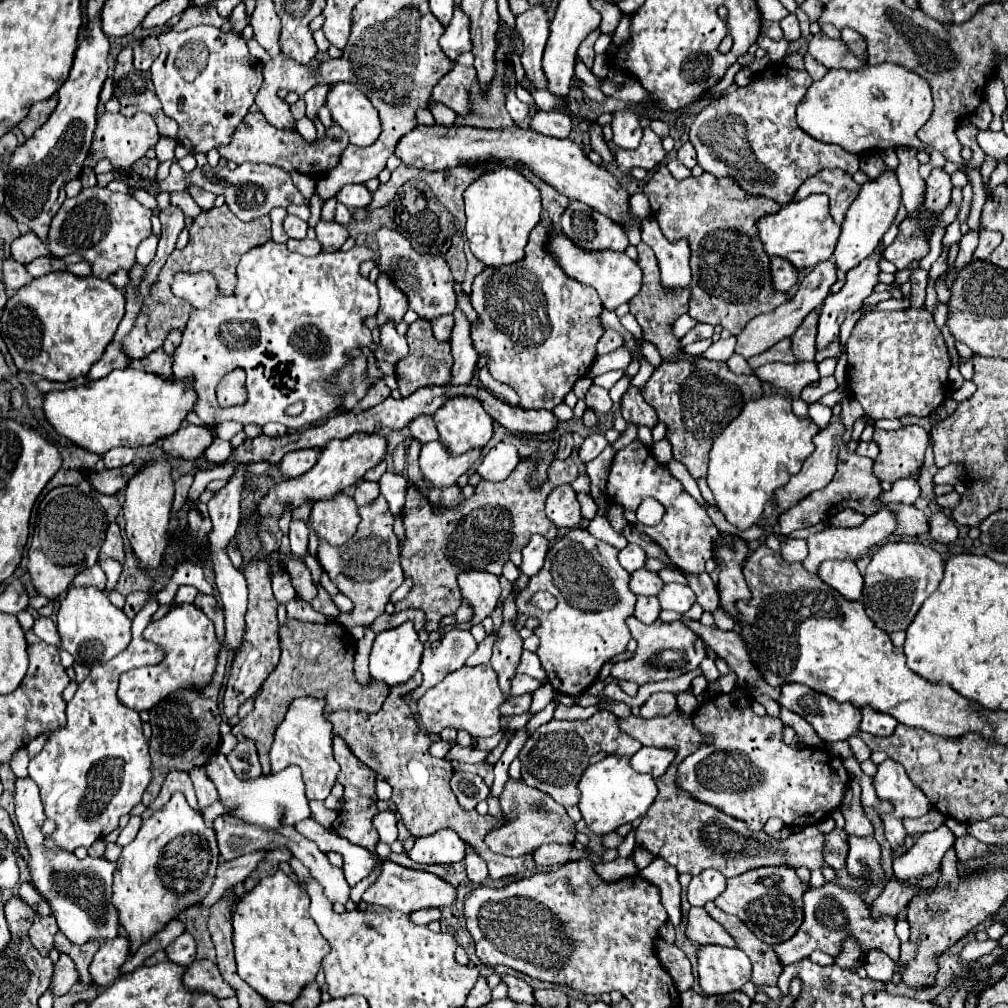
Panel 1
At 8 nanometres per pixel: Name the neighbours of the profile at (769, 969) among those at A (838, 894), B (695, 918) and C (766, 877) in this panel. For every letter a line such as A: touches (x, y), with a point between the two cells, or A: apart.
A: touches (777, 956)
B: touches (721, 925)
C: touches (743, 922)

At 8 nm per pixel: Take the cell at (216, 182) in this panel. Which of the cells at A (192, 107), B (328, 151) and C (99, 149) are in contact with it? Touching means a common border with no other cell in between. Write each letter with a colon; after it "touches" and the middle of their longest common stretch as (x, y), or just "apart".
A: touches (200, 152)
B: touches (265, 164)
C: touches (122, 167)

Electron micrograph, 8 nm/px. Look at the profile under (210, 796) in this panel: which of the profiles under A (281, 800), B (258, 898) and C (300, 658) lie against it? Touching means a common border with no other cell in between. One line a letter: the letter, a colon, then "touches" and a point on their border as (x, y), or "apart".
A: touches (212, 782)
B: apart
C: apart

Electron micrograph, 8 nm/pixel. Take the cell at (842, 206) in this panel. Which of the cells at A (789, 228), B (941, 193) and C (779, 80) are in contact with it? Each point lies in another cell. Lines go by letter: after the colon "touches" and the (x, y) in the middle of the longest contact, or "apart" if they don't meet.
A: touches (828, 204)
B: apart
C: touches (818, 172)

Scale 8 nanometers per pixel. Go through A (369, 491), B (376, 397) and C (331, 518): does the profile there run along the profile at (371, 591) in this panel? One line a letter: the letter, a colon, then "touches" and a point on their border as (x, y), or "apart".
A: touches (369, 501)
B: apart
C: touches (350, 538)

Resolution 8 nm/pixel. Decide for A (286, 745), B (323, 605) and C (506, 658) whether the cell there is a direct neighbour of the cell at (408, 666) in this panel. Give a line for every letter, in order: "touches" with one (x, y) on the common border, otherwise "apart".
A: apart
B: apart
C: apart

